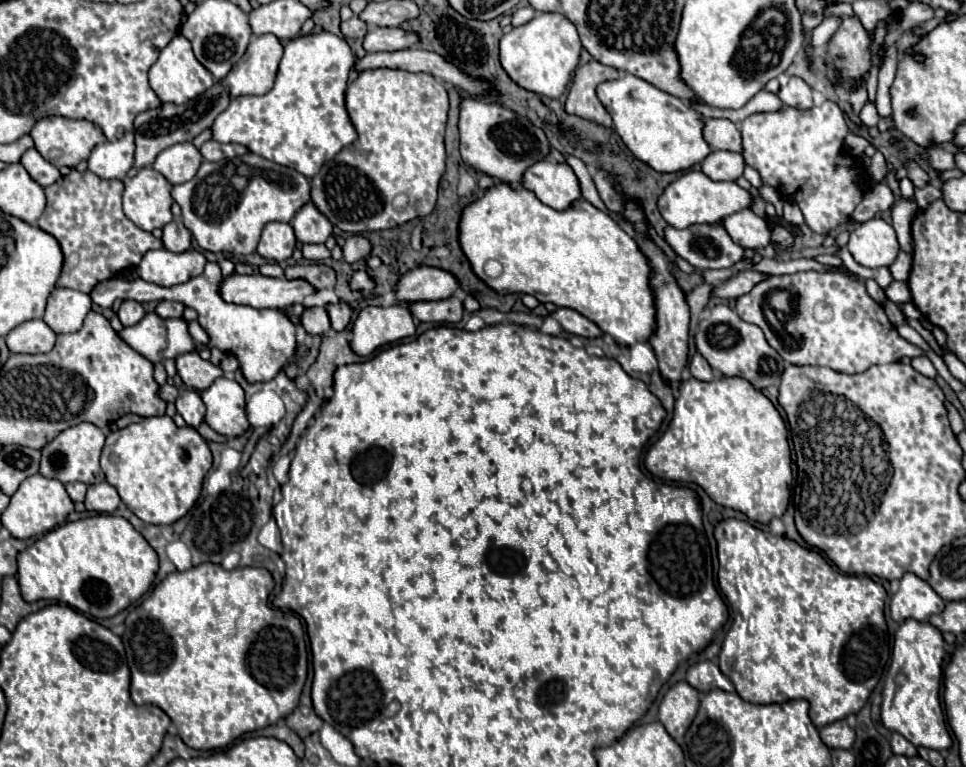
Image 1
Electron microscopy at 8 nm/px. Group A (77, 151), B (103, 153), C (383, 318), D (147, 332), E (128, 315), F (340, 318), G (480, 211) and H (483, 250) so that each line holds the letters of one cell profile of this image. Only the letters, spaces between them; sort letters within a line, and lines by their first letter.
A
B
C
D
E
F
G H

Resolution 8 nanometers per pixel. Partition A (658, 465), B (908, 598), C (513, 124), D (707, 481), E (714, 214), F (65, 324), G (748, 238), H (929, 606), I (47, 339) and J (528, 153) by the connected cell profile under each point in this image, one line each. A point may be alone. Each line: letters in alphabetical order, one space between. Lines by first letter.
A D
B H
C J
E
F
G
I

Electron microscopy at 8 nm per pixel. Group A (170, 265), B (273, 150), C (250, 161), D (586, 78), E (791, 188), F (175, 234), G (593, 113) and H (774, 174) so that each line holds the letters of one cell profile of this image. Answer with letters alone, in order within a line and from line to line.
A
B
C
D G
E H
F

